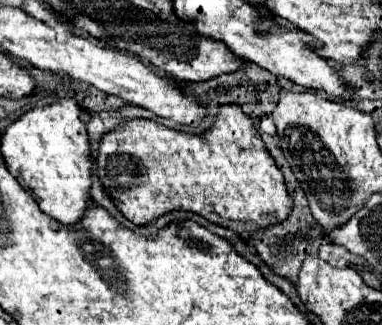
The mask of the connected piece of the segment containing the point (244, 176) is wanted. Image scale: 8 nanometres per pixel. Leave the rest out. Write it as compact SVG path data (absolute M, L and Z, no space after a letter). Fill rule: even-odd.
M234 104L220 106L212 130L208 130L202 136L170 130L166 126L142 118L126 122L124 126L104 134L98 148L96 164L98 164L98 178L106 194L114 200L116 208L124 214L124 218L128 218L136 226L148 226L156 222L160 216L176 210L194 212L208 220L208 206L210 206L222 218L210 222L226 226L236 234L258 232L268 226L284 222L294 206L286 190L284 176L278 170L274 158L268 154L252 120L242 112L240 106Z

